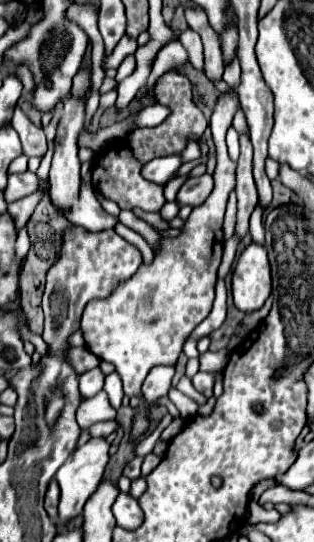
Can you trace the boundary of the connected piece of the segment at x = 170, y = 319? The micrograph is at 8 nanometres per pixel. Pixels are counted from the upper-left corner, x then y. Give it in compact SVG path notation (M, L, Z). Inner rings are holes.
M233 87L227 93L221 93L215 101L209 127L217 145L217 169L213 175L215 189L209 199L191 211L177 237L165 237L159 241L151 263L141 263L133 277L119 283L109 297L89 301L83 311L81 331L87 349L101 361L115 365L127 397L139 397L145 401L141 395L145 373L157 363L177 363L185 339L211 311L223 247L221 225L227 197L235 187L235 163L227 155L225 133L231 127L237 109L239 95Z

